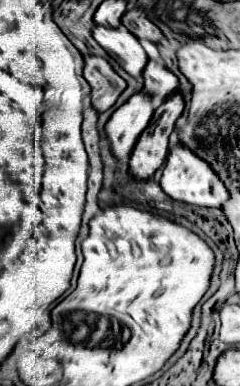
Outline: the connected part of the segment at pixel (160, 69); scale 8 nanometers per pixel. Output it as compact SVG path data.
M149 61L143 69L143 81L145 81L145 91L151 93L153 97L165 99L177 89L177 77L175 73L169 71L163 63Z

